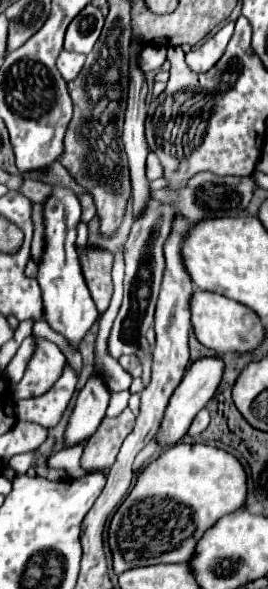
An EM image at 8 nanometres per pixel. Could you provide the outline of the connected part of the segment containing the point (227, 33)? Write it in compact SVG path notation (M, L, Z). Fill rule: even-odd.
M226 23L216 35L212 35L204 45L200 45L200 49L192 49L190 53L186 53L186 63L188 67L192 67L194 71L208 71L212 69L218 59L222 57L222 53L226 51L226 45L232 37L234 31L234 23Z

